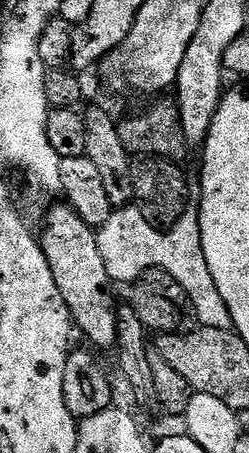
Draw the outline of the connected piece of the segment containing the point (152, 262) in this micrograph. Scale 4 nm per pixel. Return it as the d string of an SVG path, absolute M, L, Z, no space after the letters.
M127 205L111 210L108 221L97 228L96 234L100 257L104 257L104 269L108 269L108 277L115 284L129 285L146 271L166 271L186 290L193 318L198 319L201 326L221 331L233 328L232 313L228 313L220 289L216 289L216 281L212 281L212 273L208 273L208 261L204 261L204 245L200 241L200 229L193 210L187 209L175 226L159 229L138 214L137 206Z

